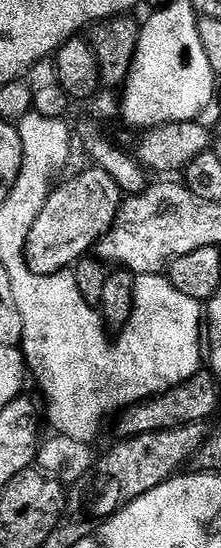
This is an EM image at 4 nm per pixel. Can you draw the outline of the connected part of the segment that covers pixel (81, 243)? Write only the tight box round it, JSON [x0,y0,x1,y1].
[24,166,121,276]

